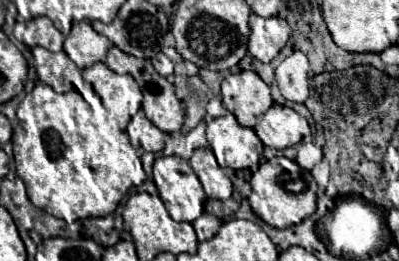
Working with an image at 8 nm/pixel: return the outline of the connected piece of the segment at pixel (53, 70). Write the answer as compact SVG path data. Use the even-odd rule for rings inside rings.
M41 46L33 48L34 67L38 82L49 84L55 92L81 90L85 86L81 70L63 52L49 52Z

